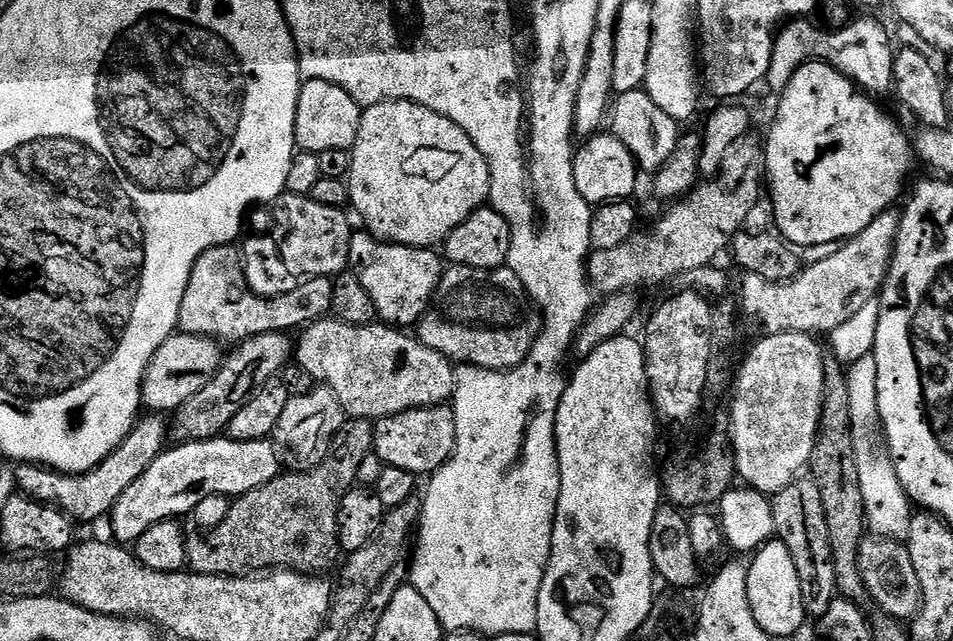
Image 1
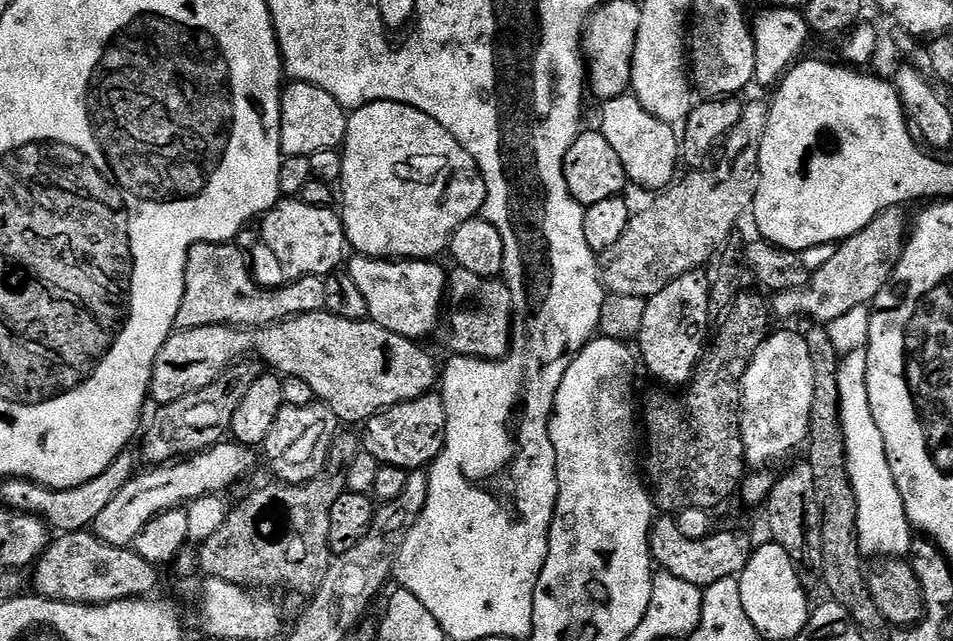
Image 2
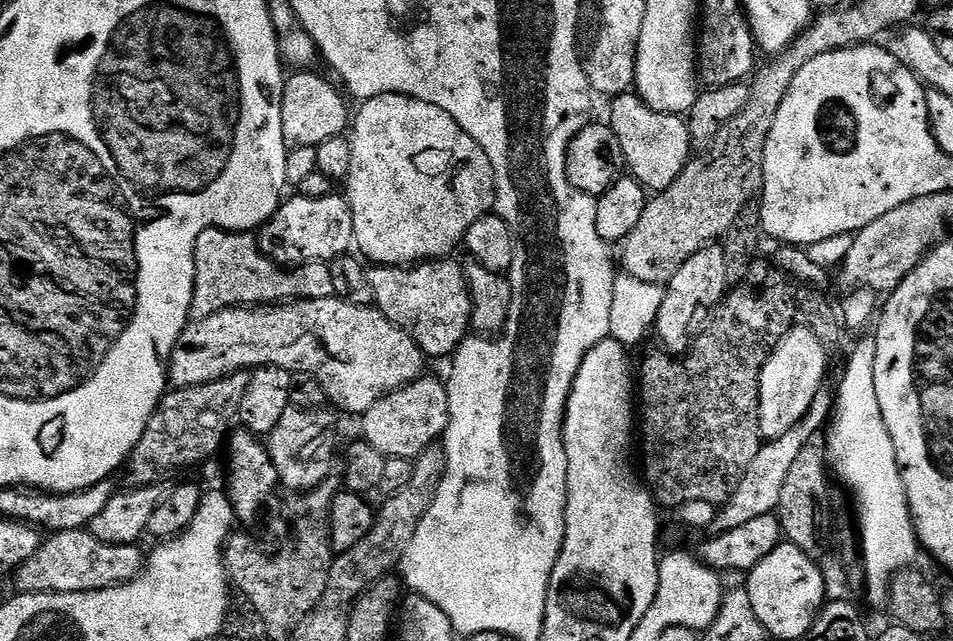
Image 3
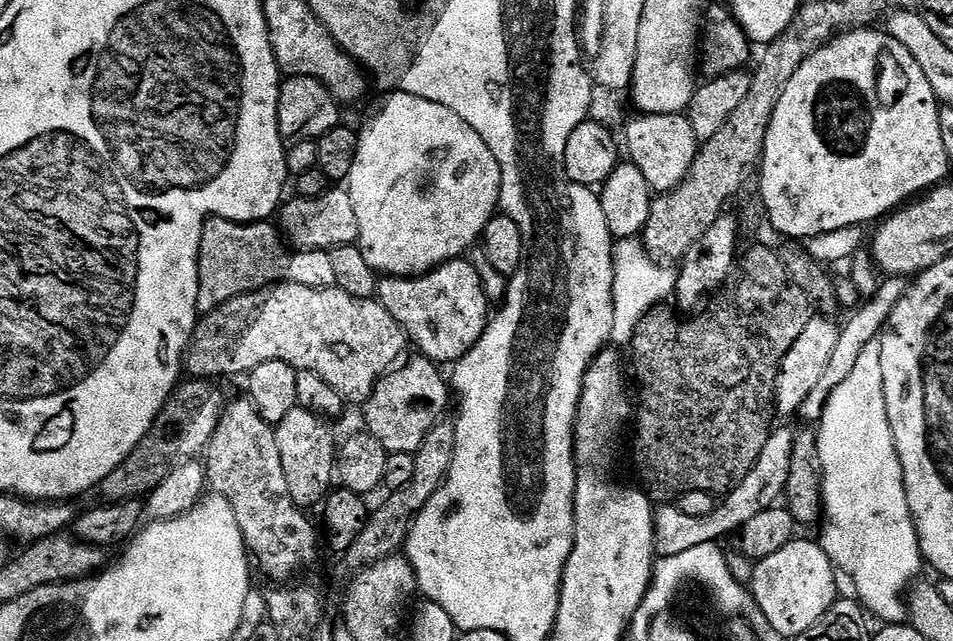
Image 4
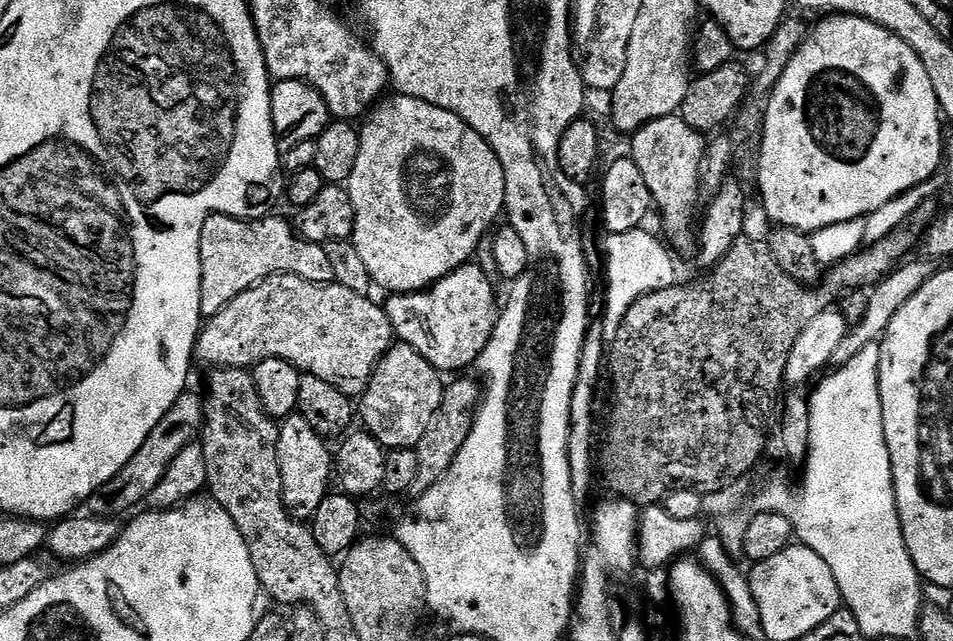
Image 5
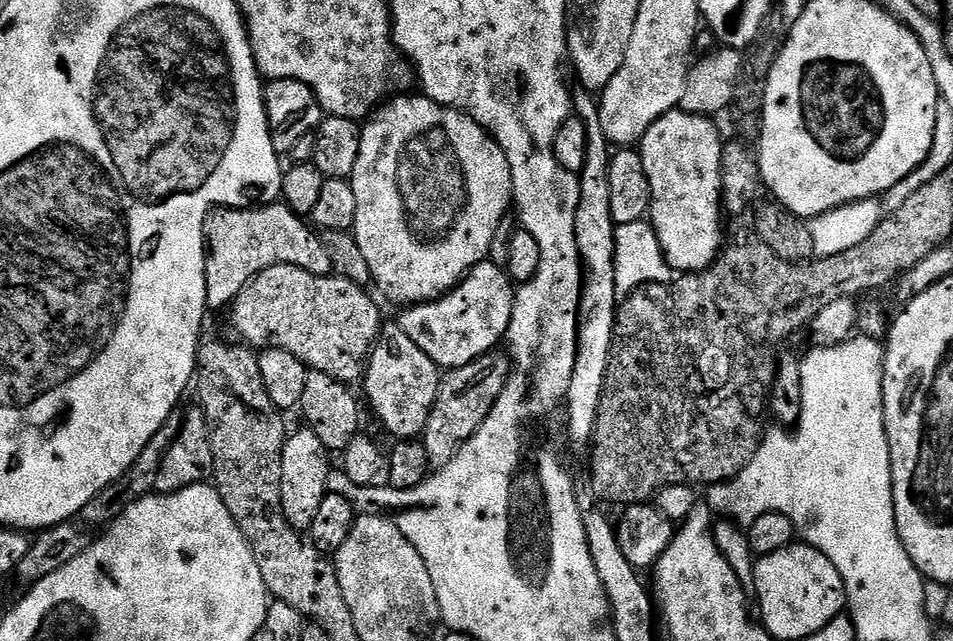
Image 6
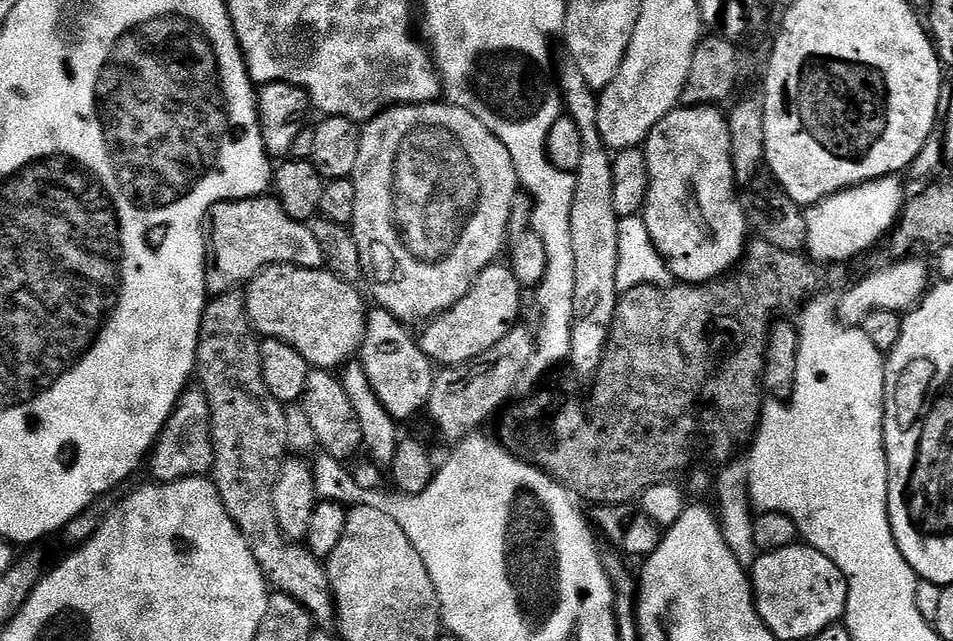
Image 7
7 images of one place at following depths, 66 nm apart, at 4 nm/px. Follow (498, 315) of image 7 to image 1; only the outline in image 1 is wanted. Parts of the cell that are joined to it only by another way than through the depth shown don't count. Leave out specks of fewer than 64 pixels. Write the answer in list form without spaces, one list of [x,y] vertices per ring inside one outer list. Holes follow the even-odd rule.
[[[367,230],[353,231],[348,262],[361,289],[368,293],[371,307],[381,321],[401,330],[416,326],[428,312],[446,268],[430,248],[407,248],[376,239]]]

